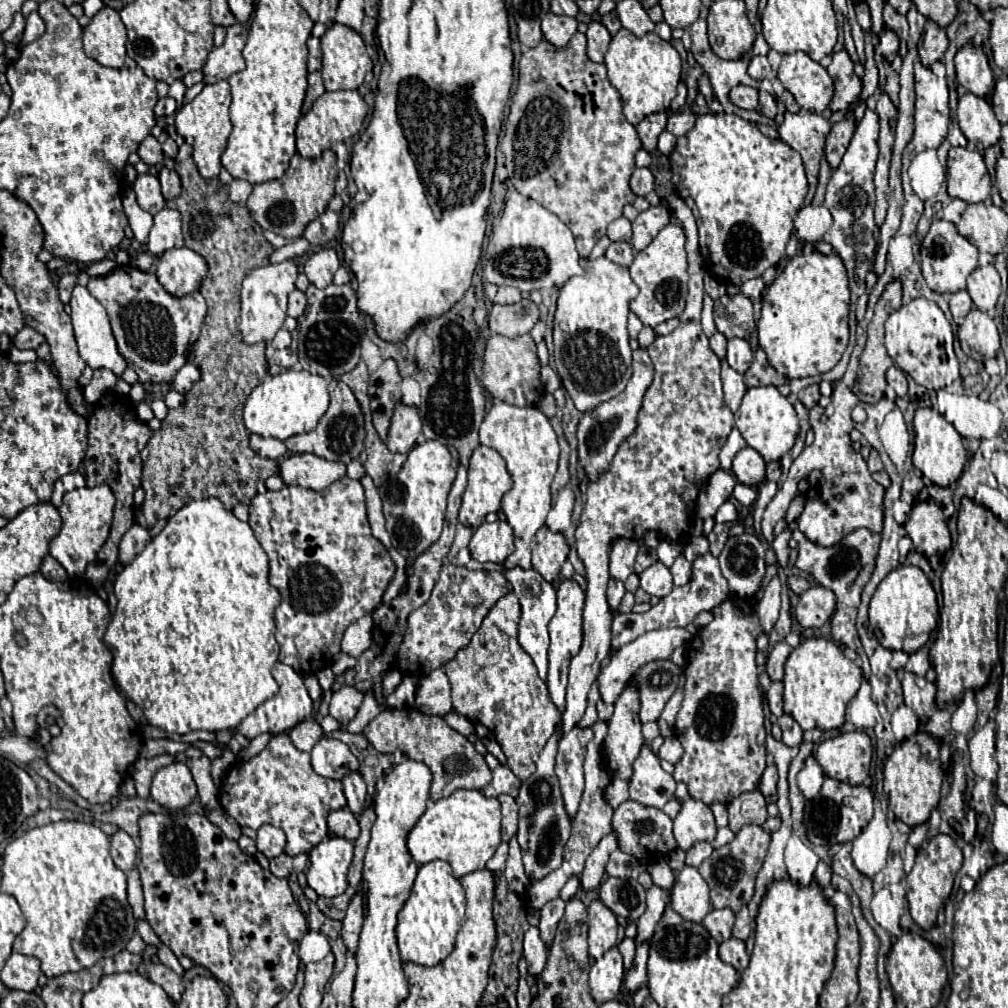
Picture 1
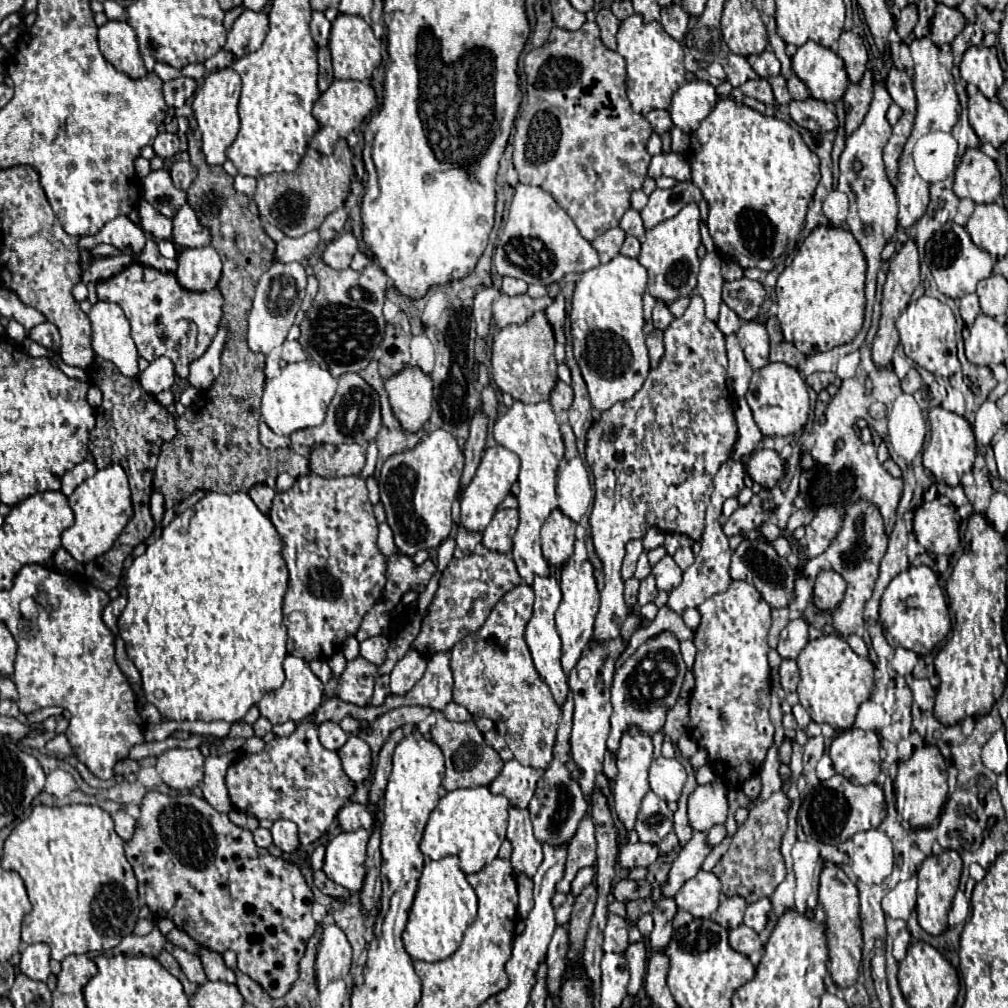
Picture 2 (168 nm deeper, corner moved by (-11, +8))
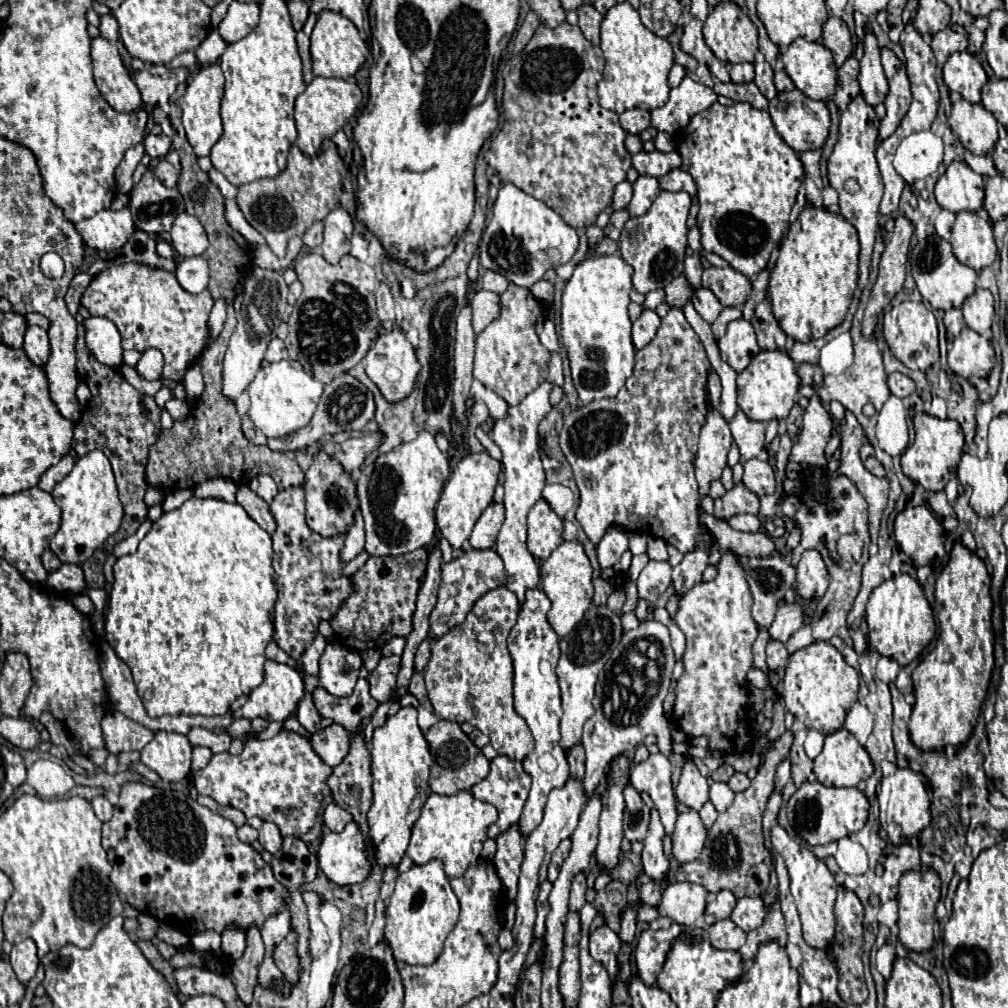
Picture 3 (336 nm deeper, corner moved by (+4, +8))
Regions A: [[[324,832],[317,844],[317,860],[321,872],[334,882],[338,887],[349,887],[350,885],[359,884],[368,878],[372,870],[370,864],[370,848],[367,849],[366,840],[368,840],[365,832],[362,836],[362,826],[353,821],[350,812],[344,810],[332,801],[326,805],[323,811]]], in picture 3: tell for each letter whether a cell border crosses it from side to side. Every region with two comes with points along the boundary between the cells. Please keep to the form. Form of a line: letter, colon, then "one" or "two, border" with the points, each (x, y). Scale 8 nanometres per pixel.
A: two, border (352, 821), (339, 832), (324, 830)

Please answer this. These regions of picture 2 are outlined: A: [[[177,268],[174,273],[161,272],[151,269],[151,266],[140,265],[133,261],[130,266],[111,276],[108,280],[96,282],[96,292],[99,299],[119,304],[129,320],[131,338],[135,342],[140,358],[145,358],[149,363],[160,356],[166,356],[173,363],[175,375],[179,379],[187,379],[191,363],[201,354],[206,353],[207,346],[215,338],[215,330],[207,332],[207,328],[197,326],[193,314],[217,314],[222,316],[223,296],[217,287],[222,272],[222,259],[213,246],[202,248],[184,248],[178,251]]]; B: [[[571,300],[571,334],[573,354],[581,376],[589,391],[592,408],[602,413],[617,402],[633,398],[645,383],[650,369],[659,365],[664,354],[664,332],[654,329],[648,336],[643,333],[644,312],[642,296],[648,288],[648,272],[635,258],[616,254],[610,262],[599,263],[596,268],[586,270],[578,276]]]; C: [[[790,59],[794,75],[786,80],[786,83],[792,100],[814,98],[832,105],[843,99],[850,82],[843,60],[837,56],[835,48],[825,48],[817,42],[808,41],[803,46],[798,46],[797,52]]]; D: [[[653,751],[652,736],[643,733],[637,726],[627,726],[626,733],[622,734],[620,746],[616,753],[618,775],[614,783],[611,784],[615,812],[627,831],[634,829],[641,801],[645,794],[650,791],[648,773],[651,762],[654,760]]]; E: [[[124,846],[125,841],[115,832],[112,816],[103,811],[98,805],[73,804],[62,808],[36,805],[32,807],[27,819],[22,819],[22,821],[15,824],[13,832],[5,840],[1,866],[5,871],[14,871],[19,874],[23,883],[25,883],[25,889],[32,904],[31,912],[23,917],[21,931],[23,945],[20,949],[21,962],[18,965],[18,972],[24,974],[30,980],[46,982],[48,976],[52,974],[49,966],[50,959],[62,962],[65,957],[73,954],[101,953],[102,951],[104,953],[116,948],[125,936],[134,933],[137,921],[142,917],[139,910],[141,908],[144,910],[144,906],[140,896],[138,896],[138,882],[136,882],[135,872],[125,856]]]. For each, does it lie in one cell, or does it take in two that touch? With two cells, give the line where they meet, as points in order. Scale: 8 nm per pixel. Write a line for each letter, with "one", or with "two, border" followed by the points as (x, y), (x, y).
A: two, border (174, 272), (178, 282), (188, 289), (200, 291), (216, 287)
B: two, border (646, 336), (645, 346), (650, 368)
C: two, border (794, 75), (804, 84), (810, 97)
D: one
E: two, border (23, 944), (43, 942), (49, 948), (50, 958)

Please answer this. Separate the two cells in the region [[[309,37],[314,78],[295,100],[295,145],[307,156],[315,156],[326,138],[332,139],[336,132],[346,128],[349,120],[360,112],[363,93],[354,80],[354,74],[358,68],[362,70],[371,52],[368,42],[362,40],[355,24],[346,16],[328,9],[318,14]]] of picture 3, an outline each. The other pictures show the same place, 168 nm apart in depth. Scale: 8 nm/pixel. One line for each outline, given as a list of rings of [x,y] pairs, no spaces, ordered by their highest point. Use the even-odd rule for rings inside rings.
[[[322,10],[317,16],[316,25],[310,37],[310,54],[312,57],[312,73],[323,78],[340,78],[354,80],[356,70],[362,70],[365,61],[370,58],[371,52],[368,42],[362,40],[355,24],[346,16]]]
[[[314,76],[310,84],[306,85],[304,92],[295,100],[294,121],[297,131],[295,145],[307,156],[317,155],[326,138],[332,139],[336,132],[348,126],[351,118],[358,115],[362,108],[362,96],[356,80]]]

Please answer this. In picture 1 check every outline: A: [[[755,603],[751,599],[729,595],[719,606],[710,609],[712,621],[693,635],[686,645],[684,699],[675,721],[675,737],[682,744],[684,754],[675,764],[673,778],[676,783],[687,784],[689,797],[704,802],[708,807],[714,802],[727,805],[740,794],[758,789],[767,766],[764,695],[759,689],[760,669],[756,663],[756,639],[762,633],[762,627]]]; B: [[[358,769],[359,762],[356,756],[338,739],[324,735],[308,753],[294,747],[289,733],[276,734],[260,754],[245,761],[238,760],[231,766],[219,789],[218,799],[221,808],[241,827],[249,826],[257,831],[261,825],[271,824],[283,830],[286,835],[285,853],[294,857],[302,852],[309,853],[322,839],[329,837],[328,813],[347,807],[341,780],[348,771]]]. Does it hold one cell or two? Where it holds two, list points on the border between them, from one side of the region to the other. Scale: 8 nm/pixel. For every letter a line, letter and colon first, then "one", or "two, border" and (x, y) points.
A: one
B: two, border (309, 753), (311, 765), (318, 773), (340, 781)

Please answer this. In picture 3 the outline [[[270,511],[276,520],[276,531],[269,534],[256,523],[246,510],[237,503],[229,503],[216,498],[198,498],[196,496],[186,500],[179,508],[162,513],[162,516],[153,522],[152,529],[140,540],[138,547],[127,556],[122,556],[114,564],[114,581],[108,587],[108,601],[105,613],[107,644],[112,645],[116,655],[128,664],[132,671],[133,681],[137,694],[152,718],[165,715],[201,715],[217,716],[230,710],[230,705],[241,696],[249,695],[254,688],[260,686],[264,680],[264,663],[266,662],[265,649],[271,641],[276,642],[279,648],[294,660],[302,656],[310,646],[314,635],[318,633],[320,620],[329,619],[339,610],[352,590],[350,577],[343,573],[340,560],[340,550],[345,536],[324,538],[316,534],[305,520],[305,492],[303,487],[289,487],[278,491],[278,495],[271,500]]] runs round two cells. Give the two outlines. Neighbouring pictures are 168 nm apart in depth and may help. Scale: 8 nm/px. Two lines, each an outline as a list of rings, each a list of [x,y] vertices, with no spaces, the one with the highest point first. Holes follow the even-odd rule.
[[[303,487],[281,489],[269,505],[277,525],[271,535],[277,589],[273,642],[298,661],[318,633],[320,620],[332,618],[352,590],[350,577],[344,575],[345,565],[340,560],[345,536],[324,538],[308,527]]]
[[[198,498],[186,500],[179,508],[162,513],[153,522],[152,529],[140,540],[138,547],[127,556],[122,556],[114,564],[114,581],[108,587],[108,601],[105,613],[107,644],[112,645],[116,655],[128,664],[132,671],[137,694],[152,718],[165,715],[201,715],[217,716],[230,710],[230,705],[241,696],[249,695],[254,688],[264,680],[264,663],[266,662],[266,645],[273,641],[275,614],[274,606],[277,600],[276,574],[273,567],[273,541],[271,534],[256,523],[246,510],[237,503],[229,503],[216,498]]]

